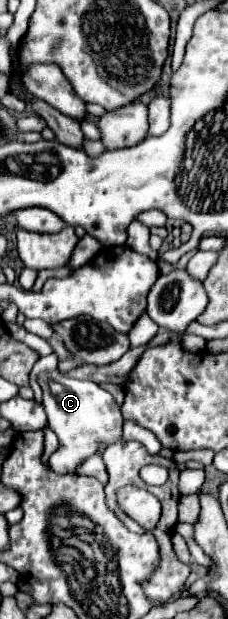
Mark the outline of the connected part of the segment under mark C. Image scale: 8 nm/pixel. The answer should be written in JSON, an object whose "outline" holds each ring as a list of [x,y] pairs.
{"outline":[[[59,369],[49,373],[41,373],[37,383],[43,389],[43,401],[49,427],[61,441],[61,447],[51,455],[49,463],[55,473],[73,473],[87,457],[95,455],[99,445],[111,445],[121,439],[123,415],[111,393],[107,393],[101,385],[93,381],[71,379]]]}

